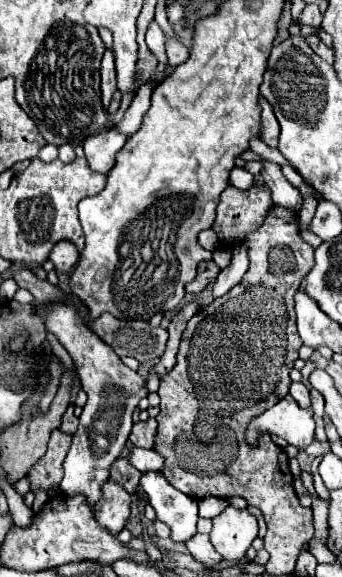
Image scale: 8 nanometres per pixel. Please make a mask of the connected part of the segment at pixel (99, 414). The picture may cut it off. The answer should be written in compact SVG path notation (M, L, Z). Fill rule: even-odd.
M56 302L44 304L44 308L46 330L52 332L72 356L82 390L88 394L88 402L82 410L78 430L74 432L70 452L64 460L64 478L60 482L60 490L62 494L84 494L88 504L94 506L102 496L100 488L108 480L112 462L126 448L128 434L132 430L132 412L136 410L138 402L148 396L146 380L138 372L130 370L120 356L88 328L74 304Z

